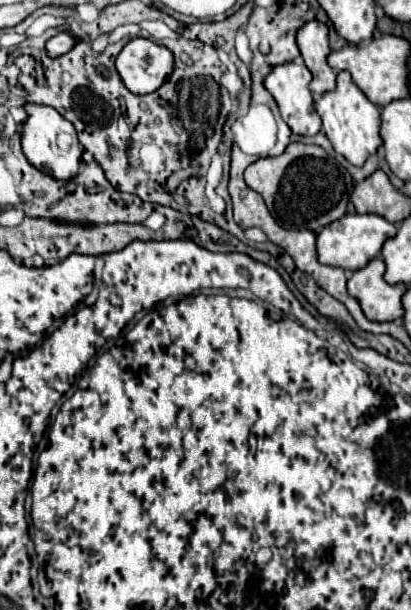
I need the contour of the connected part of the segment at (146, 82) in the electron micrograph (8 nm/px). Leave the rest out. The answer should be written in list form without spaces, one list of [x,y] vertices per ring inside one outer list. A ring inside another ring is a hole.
[[[132,38],[116,56],[116,70],[132,94],[152,94],[172,74],[172,68],[172,52],[148,38]]]

